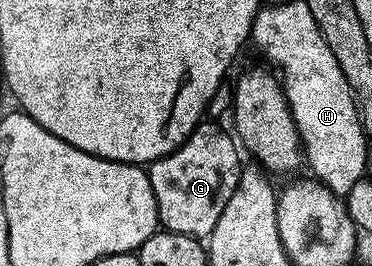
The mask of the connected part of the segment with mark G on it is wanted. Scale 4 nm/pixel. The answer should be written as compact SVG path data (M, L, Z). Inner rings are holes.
M204 120L173 153L150 163L151 187L164 231L203 240L217 228L217 220L221 220L221 212L237 188L241 169L240 147L228 134L214 121Z

